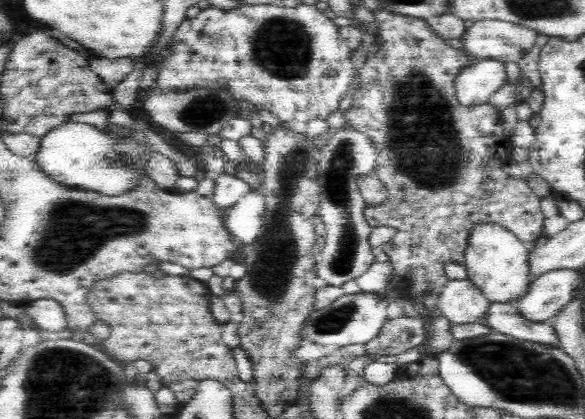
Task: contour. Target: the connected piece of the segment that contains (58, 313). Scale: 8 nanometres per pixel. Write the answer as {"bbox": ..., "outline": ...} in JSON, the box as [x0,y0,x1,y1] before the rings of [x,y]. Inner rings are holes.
{"bbox":[24,298,69,333],"outline":[[[51,298],[32,301],[31,305],[24,307],[24,314],[42,332],[57,333],[69,328],[64,307]]]}

